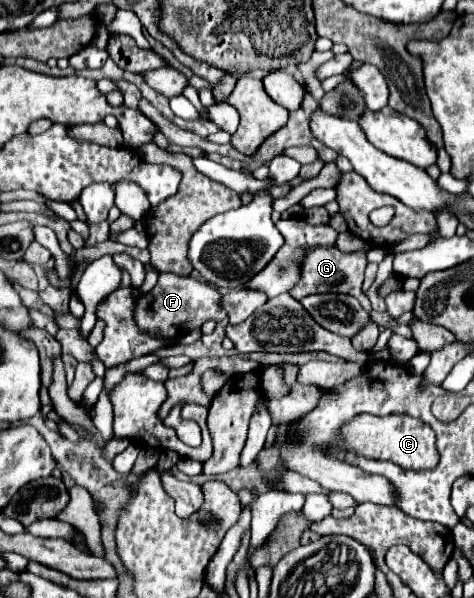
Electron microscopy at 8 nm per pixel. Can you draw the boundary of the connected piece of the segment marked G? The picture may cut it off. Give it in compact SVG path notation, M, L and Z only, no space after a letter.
M336 245L334 247L312 247L306 249L304 259L302 259L302 269L300 269L300 281L288 291L294 299L302 299L312 293L346 293L352 295L364 305L364 309L370 313L370 301L362 291L362 279L364 279L364 269L366 269L366 251L352 251L344 253Z

